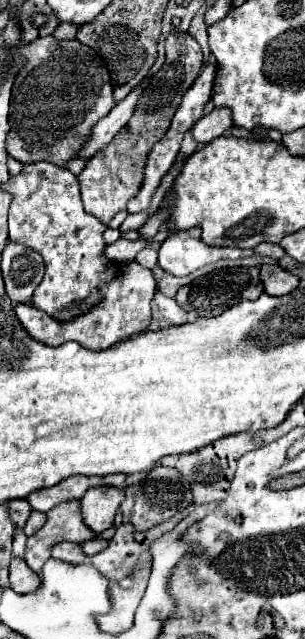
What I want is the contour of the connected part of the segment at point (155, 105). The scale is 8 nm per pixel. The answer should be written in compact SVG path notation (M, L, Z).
M175 30L165 40L165 48L167 48L167 60L161 66L161 70L153 76L151 84L145 88L133 118L105 148L101 148L93 158L87 160L83 172L79 174L81 198L85 204L85 210L91 216L99 218L103 224L109 224L117 212L125 210L125 204L129 202L129 198L137 194L141 186L143 166L145 166L151 146L159 138L163 138L181 102L181 96L191 88L191 84L201 72L203 52L189 34Z

